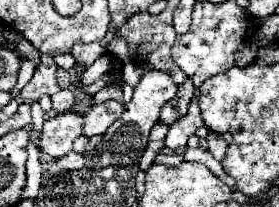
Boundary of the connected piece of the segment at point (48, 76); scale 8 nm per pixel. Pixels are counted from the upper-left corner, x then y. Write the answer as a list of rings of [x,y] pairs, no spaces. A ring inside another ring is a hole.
[[[41,54],[41,64],[39,68],[35,70],[33,78],[27,82],[27,86],[21,90],[21,98],[25,102],[35,102],[39,100],[43,94],[55,94],[59,92],[61,88],[57,86],[57,80],[55,80],[55,70],[57,70],[57,64],[53,62],[53,56],[49,54]]]

